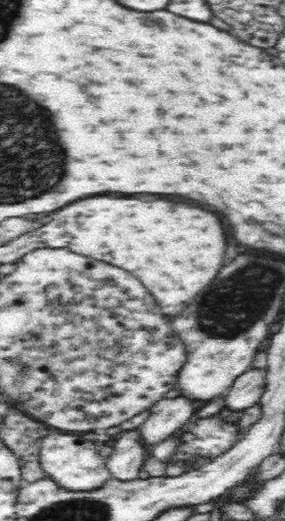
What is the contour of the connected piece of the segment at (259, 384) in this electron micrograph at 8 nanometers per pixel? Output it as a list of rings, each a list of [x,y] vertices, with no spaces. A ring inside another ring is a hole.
[[[252,368],[239,375],[224,394],[224,411],[242,411],[256,405],[264,388],[265,369]]]

